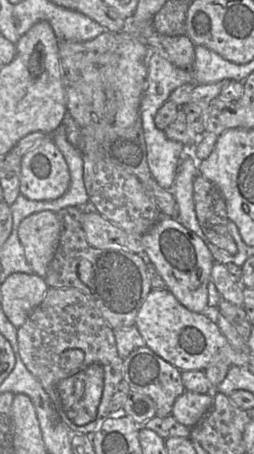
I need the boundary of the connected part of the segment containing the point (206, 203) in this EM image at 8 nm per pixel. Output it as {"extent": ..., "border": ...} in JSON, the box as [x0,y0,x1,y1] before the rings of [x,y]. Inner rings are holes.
{"extent":[193,175,238,254],"border":[[[198,175],[193,182],[193,201],[198,223],[208,240],[229,254],[236,254],[238,249],[227,227],[230,220],[221,191]]]}

